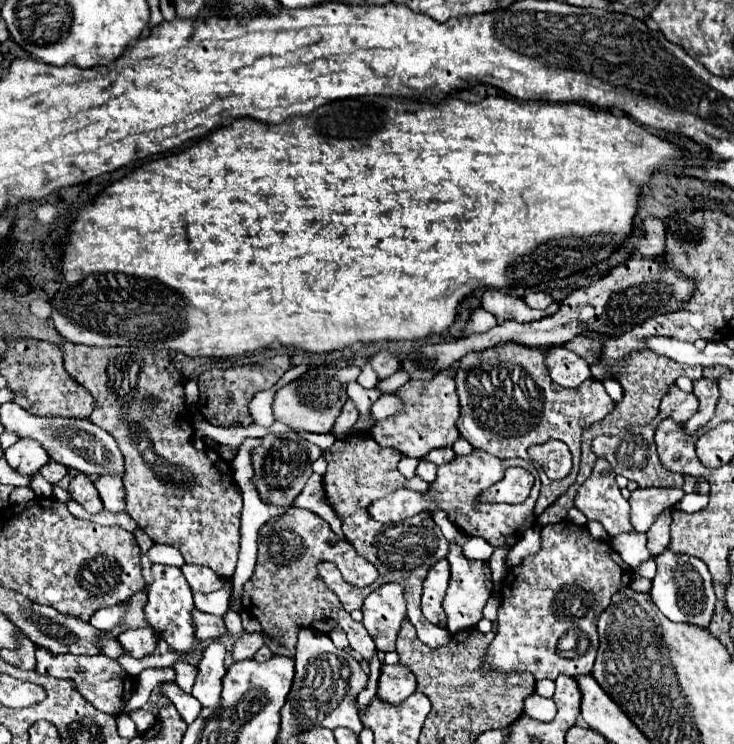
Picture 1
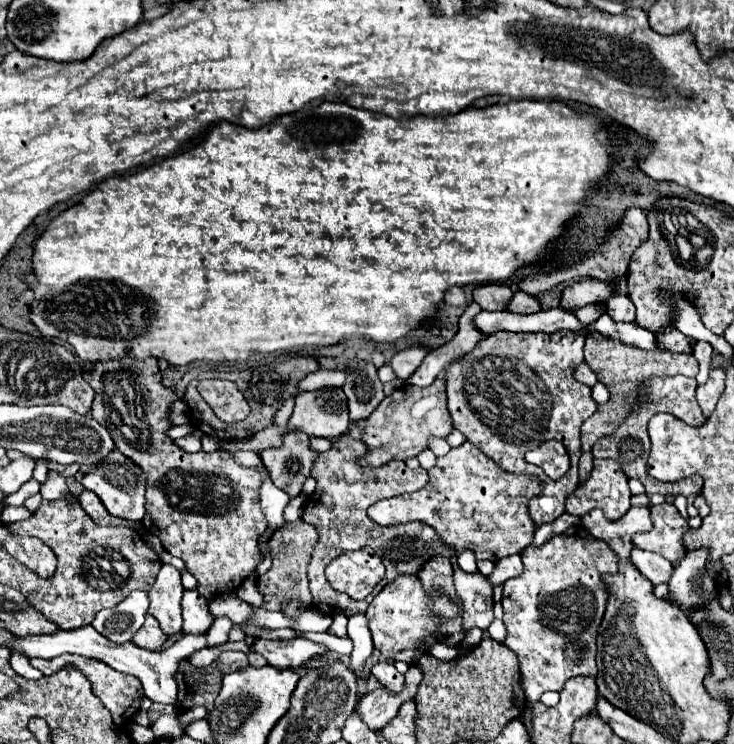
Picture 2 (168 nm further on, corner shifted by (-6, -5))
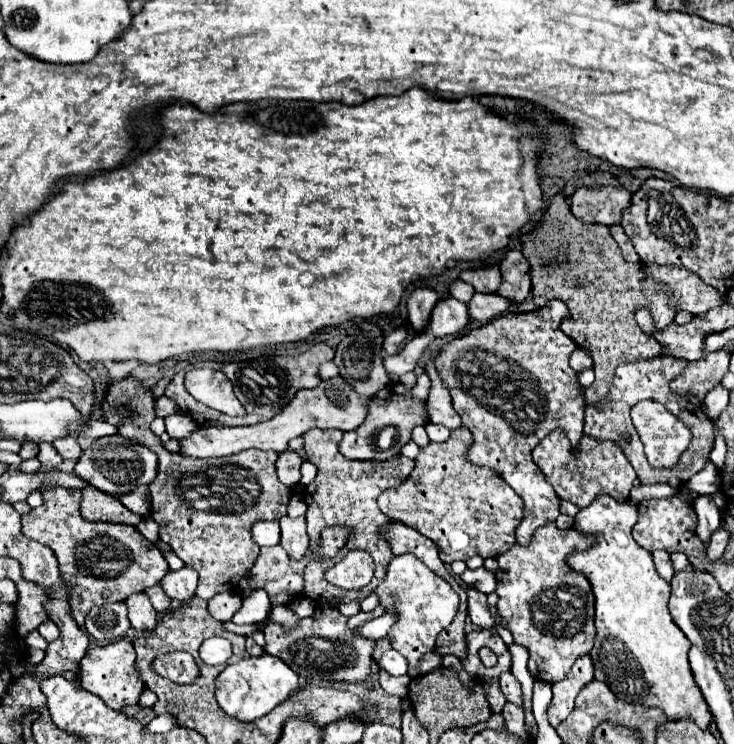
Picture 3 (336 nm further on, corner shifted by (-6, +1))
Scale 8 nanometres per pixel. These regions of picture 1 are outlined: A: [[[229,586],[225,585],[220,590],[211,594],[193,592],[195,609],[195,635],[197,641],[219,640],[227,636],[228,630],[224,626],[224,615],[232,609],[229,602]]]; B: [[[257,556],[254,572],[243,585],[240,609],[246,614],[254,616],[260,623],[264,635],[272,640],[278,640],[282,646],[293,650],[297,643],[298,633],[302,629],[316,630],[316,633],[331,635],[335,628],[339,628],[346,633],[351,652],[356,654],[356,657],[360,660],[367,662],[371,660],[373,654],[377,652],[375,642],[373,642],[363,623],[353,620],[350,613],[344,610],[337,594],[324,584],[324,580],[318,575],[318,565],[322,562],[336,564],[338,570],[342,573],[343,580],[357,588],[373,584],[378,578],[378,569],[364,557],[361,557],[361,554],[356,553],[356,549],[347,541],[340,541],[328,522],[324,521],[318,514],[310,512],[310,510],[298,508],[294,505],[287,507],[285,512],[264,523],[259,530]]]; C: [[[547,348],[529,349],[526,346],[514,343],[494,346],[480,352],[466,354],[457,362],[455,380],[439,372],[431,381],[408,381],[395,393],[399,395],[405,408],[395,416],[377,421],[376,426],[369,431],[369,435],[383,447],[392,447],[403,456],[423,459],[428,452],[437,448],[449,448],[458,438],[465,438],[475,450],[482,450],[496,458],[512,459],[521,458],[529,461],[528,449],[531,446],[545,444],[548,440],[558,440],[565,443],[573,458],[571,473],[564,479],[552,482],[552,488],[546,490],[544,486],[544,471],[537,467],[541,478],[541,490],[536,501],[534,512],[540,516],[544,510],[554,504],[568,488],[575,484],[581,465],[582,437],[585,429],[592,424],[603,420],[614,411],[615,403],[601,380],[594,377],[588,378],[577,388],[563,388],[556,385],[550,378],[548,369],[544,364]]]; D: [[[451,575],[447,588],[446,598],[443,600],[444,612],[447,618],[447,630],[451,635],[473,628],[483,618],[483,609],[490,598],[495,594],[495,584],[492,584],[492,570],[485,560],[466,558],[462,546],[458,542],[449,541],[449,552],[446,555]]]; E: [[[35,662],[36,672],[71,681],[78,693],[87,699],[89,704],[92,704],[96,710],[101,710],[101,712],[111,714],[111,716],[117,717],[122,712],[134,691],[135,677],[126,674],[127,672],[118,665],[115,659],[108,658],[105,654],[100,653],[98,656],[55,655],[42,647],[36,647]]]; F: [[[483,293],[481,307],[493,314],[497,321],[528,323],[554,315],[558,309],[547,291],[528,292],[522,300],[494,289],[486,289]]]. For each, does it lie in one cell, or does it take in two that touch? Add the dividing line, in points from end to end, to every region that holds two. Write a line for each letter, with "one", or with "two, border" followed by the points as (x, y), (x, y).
A: two, border (196, 609), (209, 613), (222, 618)
B: one
C: two, border (455, 380), (460, 408), (456, 427), (461, 437)
D: one
E: one
F: two, border (523, 298), (534, 308), (545, 309), (551, 304), (555, 305)

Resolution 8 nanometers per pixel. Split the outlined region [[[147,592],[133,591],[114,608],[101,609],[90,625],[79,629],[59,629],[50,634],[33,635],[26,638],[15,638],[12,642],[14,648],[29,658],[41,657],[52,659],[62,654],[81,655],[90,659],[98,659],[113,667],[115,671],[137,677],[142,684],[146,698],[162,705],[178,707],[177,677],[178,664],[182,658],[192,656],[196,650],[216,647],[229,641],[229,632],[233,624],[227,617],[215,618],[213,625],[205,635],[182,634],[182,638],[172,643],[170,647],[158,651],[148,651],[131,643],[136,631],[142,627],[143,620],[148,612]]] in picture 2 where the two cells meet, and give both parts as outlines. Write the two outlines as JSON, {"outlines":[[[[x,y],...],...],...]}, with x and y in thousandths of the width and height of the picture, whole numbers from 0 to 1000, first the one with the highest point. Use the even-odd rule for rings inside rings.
{"outlines":[[[[185,793],[158,816],[138,819],[124,839],[149,862],[161,866],[178,863],[185,848],[193,843],[202,817],[200,796]]],[[[309,829],[293,831],[290,840],[279,853],[248,852],[248,858],[234,864],[232,870],[215,875],[202,875],[187,870],[183,864],[170,863],[161,866],[149,862],[144,856],[128,847],[125,839],[108,845],[86,847],[80,845],[68,852],[45,853],[35,858],[20,858],[16,863],[19,871],[29,879],[40,884],[56,883],[71,886],[84,879],[110,880],[123,886],[134,886],[134,890],[142,890],[154,897],[157,902],[172,905],[187,910],[193,919],[199,938],[208,944],[210,949],[215,945],[221,948],[236,948],[232,952],[243,950],[241,910],[243,892],[248,884],[262,882],[267,874],[294,870],[312,862],[312,849],[317,839]]]]}

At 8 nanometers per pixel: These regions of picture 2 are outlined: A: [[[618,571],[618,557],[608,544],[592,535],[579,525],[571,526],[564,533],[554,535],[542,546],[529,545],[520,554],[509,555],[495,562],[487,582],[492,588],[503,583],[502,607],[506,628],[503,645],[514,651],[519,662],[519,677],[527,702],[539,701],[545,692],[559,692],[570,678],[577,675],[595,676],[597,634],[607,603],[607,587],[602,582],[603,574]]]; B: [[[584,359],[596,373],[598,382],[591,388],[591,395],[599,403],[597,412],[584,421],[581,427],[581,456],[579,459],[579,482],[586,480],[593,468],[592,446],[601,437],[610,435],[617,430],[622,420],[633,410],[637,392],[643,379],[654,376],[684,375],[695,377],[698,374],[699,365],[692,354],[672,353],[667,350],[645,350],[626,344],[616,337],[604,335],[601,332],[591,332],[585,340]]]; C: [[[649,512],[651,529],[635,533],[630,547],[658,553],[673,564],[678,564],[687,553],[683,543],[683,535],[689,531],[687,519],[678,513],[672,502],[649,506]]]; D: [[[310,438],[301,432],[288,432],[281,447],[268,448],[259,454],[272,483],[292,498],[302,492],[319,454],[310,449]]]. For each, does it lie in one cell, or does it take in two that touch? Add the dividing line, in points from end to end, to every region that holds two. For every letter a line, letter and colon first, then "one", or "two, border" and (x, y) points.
A: two, border (519, 554), (522, 564), (521, 572), (503, 583)
B: two, border (598, 382), (604, 385), (610, 397), (605, 404), (600, 405)
C: one
D: one

